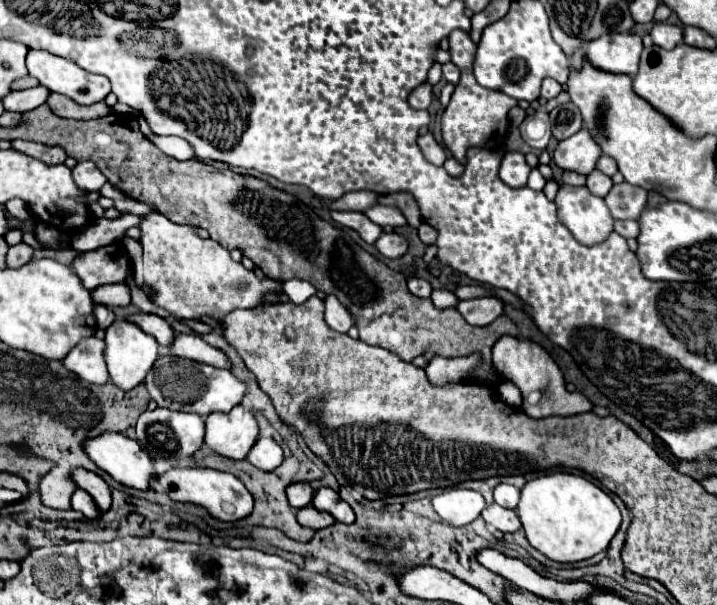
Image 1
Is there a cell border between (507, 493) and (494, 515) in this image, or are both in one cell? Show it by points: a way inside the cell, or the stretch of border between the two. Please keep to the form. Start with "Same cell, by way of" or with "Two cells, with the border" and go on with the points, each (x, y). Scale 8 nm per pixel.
Two cells, with the border (492, 502), (499, 504), (500, 506), (503, 506), (507, 509), (515, 509)

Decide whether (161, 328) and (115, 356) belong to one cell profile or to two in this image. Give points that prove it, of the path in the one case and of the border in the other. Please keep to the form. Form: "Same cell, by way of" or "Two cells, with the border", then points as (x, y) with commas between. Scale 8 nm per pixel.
Two cells, with the border (127, 319), (136, 326), (139, 326), (146, 334), (154, 336), (163, 351)

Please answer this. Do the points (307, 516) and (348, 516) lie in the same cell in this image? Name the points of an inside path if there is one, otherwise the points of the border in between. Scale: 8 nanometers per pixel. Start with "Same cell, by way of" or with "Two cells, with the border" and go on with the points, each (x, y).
Two cells, with the border (311, 505), (320, 512), (331, 514), (336, 522)

